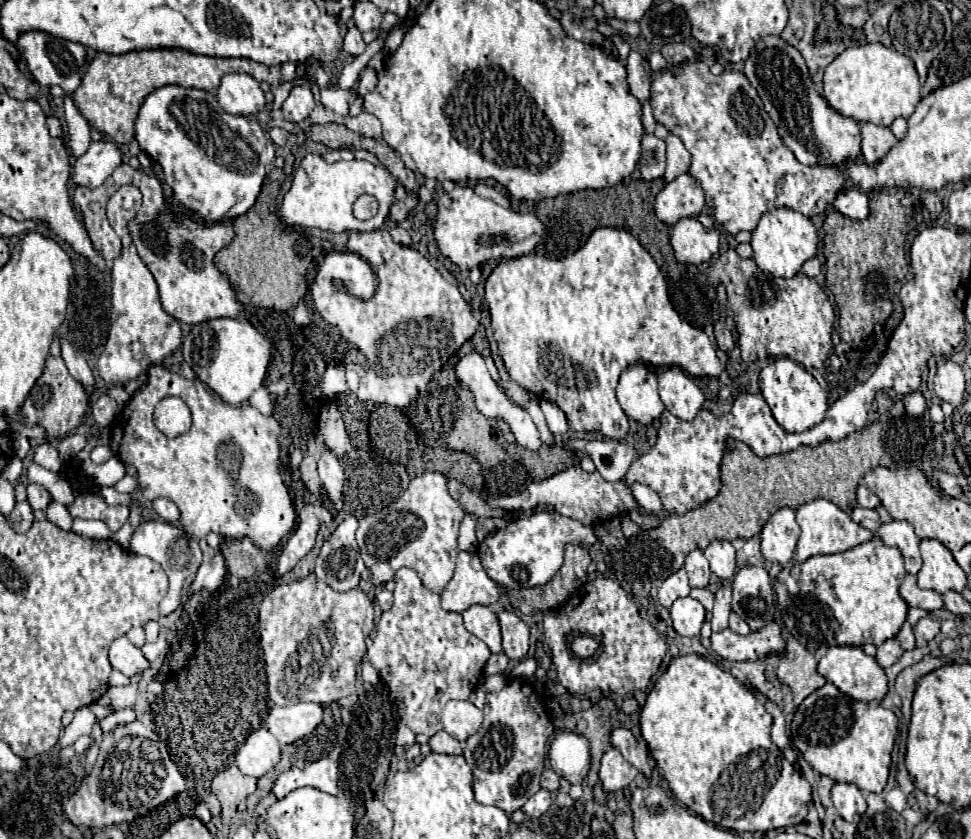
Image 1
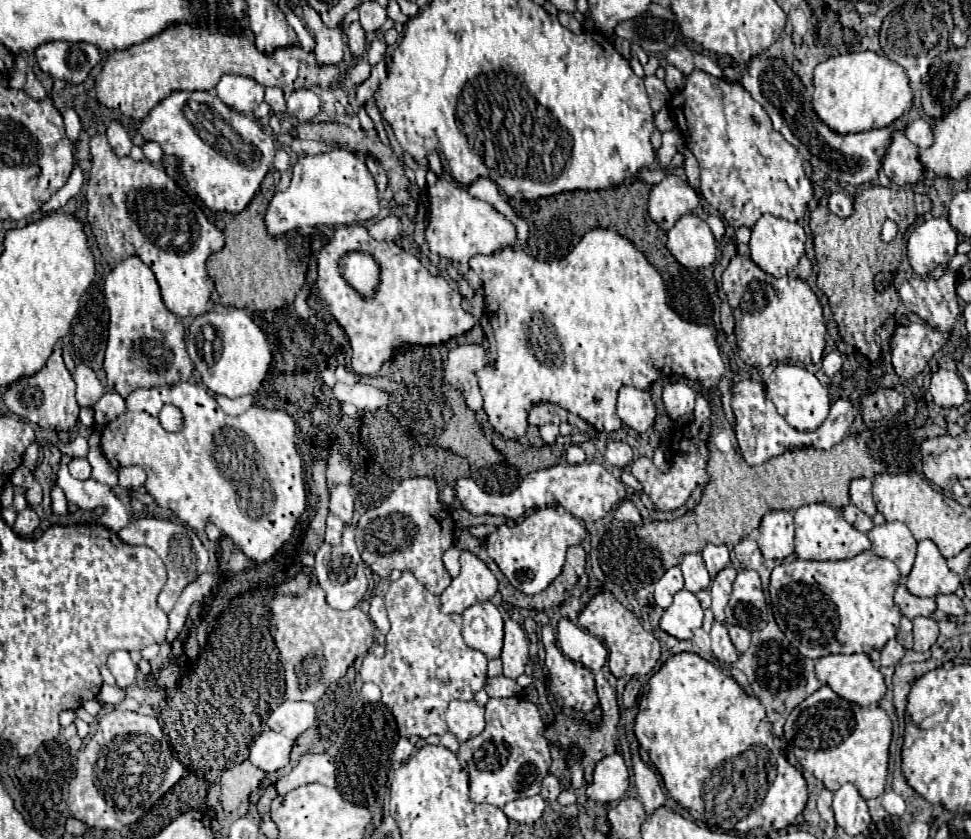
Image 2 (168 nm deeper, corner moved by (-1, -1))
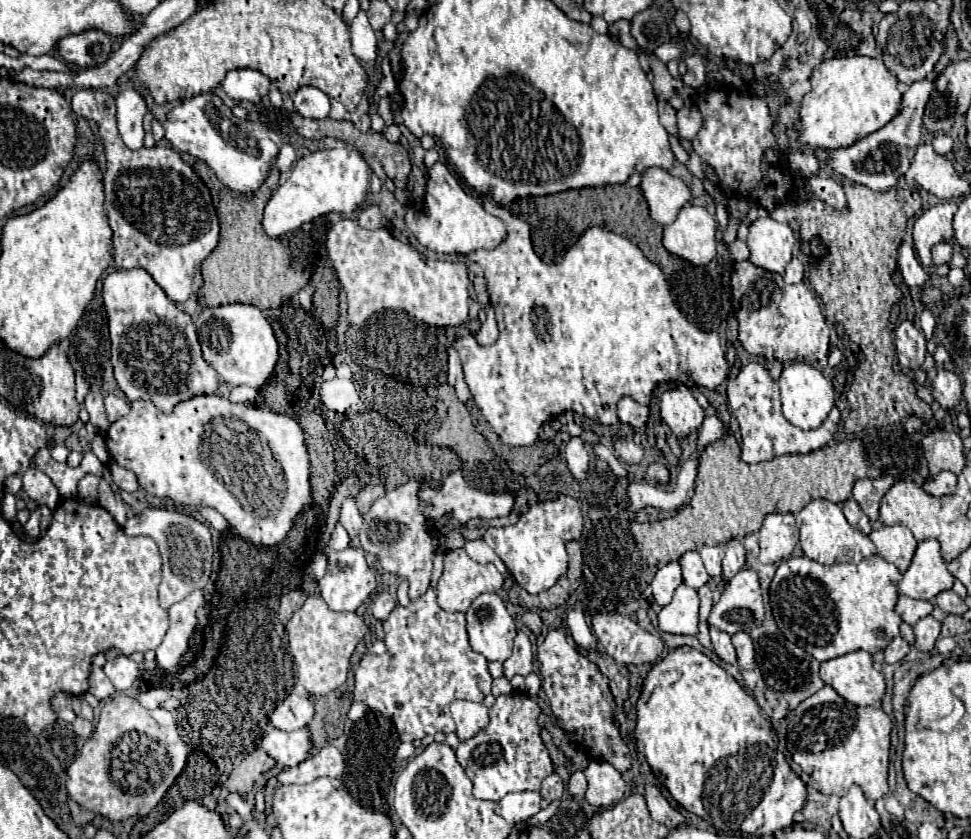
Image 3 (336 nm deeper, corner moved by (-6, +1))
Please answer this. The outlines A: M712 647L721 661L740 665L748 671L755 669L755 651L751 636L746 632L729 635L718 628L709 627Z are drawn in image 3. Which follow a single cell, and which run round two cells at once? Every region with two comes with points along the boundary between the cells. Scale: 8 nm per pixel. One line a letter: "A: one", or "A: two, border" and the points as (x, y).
A: two, border (731, 635), (730, 638), (735, 649), (737, 662)

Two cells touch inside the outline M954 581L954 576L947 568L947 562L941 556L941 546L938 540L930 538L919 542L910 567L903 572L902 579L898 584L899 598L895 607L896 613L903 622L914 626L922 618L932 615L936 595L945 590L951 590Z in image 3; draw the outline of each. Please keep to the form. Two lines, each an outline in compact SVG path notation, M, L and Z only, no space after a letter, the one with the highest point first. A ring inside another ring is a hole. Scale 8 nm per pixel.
M930 538L918 543L910 567L898 584L899 594L914 599L935 601L936 595L951 590L955 578L941 556L938 540Z
M899 594L895 610L903 622L914 626L922 618L932 615L934 602L924 599L914 599L904 596L904 594Z

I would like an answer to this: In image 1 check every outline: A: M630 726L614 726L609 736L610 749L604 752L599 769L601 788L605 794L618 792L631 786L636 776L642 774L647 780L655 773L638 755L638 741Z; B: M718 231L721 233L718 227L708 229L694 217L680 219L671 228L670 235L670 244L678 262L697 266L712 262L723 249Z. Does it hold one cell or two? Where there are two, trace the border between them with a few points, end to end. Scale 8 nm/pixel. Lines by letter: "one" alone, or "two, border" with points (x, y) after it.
A: two, border (611, 746), (613, 745), (641, 773)
B: one

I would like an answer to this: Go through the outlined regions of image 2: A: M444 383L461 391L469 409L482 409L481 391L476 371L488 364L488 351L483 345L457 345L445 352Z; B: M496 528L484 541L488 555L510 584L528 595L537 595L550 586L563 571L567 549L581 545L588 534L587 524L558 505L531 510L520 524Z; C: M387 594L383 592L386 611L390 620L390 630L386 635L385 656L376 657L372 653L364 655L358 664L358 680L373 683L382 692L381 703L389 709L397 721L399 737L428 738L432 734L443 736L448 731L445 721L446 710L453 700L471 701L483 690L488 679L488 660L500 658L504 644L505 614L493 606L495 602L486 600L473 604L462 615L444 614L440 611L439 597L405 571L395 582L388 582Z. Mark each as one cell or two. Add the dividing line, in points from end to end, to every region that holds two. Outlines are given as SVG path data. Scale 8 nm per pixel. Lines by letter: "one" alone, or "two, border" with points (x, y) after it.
A: one
B: one
C: two, border (462, 615), (461, 634), (463, 640), (470, 647), (480, 651), (488, 659)

